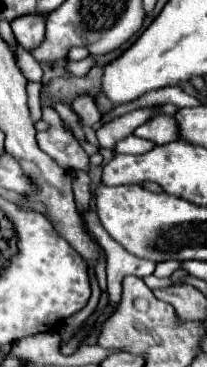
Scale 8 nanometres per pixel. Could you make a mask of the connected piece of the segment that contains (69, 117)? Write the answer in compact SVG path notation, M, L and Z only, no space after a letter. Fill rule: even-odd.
M53 103L52 108L55 109L58 112L60 118L70 126L74 136L78 140L86 142L86 138L84 136L76 114L63 103Z

